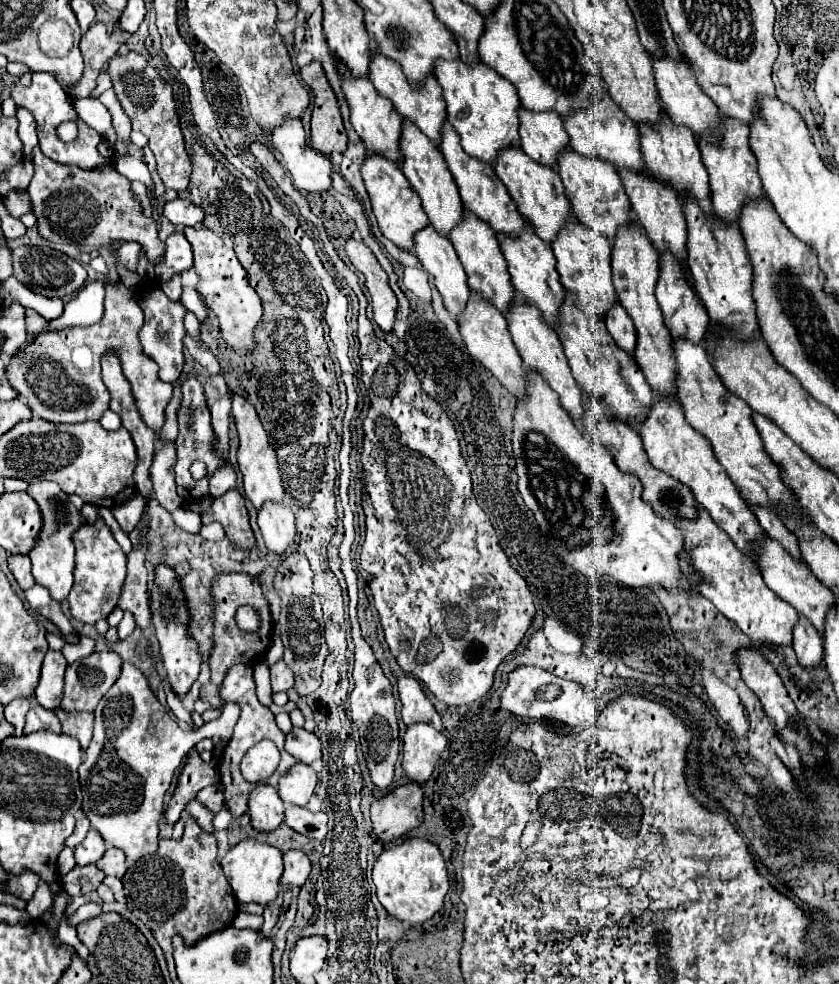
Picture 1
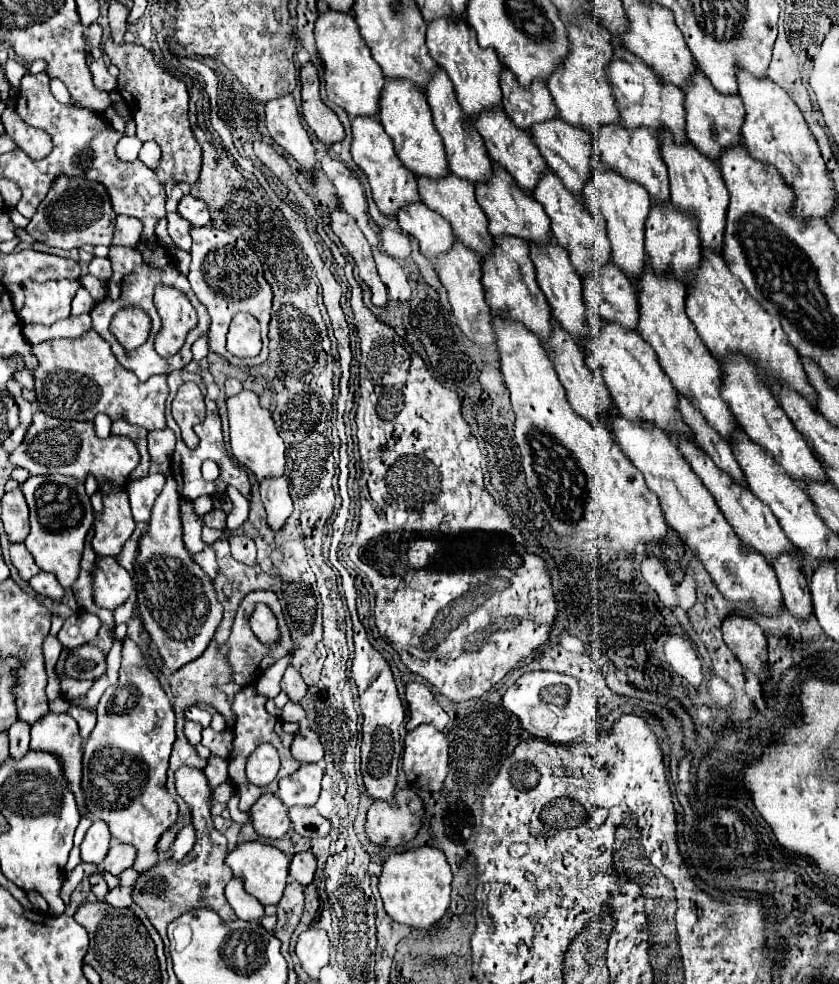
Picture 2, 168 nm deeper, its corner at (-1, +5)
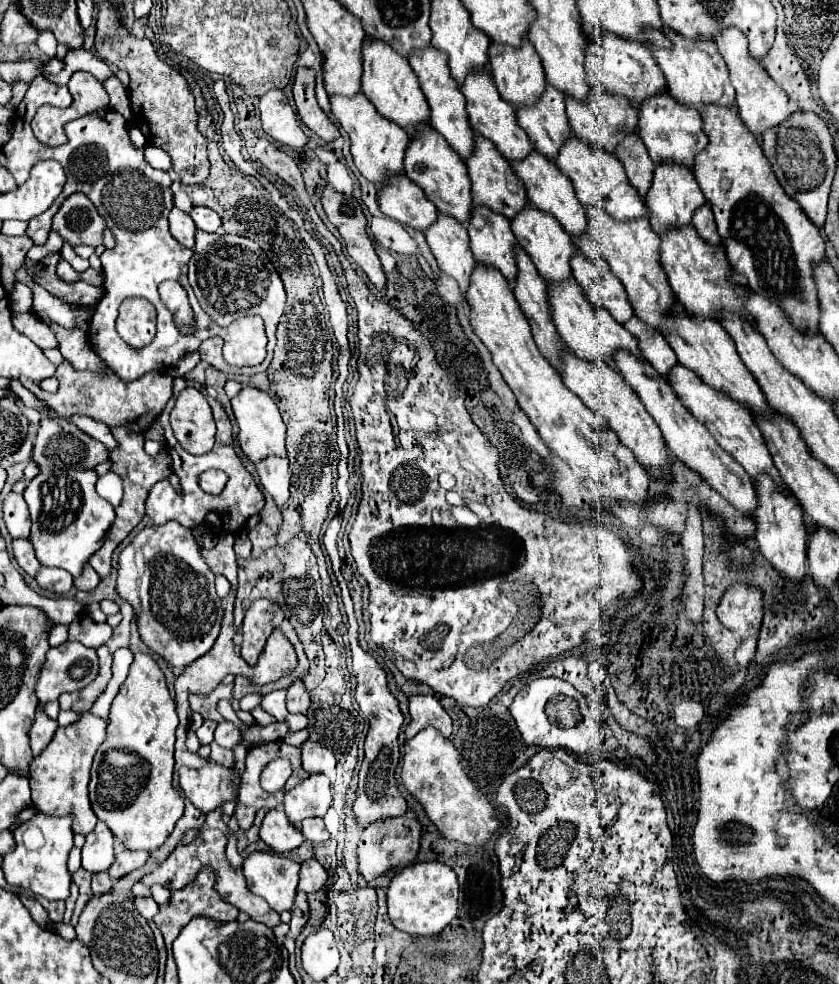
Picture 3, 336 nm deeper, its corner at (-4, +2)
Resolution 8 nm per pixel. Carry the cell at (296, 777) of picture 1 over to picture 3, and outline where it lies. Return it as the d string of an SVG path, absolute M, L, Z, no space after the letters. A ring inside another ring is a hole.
M312 774L302 784L286 792L284 812L292 824L300 824L304 818L324 816L330 804L330 780L324 774Z

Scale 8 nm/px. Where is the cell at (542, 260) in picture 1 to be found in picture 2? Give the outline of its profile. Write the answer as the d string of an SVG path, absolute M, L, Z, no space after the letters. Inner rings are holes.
M493 165L493 181L489 181L487 185L477 185L475 195L489 219L489 233L493 237L521 237L541 247L545 243L551 243L551 233L549 233L551 221L549 221L549 215L545 215L543 205L537 203L531 195L525 195L513 183L513 179L505 169L499 169L497 165Z

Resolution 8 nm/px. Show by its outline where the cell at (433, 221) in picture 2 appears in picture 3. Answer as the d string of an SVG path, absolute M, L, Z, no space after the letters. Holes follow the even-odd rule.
M404 174L392 176L384 188L378 188L378 206L386 216L402 224L410 224L422 232L438 216L436 206L426 200L422 188L416 182L408 180Z

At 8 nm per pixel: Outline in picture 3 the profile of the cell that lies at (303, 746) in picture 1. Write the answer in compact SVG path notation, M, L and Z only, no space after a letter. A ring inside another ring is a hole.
M306 740L302 746L302 766L308 774L326 774L336 766L336 758L328 748Z

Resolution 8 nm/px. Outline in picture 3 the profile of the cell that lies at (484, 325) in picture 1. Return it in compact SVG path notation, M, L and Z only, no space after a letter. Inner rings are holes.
M438 212L436 222L430 224L426 230L426 240L432 254L438 260L440 270L454 276L464 294L468 288L472 268L476 266L464 224L456 222L456 218L448 214Z

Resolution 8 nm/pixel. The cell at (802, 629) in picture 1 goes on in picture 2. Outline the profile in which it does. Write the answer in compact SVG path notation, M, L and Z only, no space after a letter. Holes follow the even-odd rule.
M781 557L773 565L781 593L785 597L785 607L795 619L811 619L813 617L813 605L809 597L809 585L805 575L801 573L799 563L793 557Z

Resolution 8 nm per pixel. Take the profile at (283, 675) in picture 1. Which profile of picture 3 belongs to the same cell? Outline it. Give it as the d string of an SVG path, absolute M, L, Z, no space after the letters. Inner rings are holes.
M296 680L290 688L288 688L288 696L286 696L286 708L290 714L306 714L310 706L310 696L302 684L302 680Z

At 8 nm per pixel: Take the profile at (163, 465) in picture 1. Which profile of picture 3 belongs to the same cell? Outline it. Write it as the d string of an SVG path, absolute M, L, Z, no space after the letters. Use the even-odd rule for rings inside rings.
M168 522L164 526L148 526L122 550L118 562L116 592L134 608L142 642L176 668L186 668L196 658L204 656L214 646L220 634L222 604L214 590L214 574L210 572L204 556L200 554L200 544L192 536L192 532L188 528L180 528L178 522Z

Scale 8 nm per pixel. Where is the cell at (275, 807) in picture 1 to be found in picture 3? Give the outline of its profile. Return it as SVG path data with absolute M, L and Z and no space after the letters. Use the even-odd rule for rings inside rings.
M282 808L270 810L260 828L260 840L276 854L296 850L304 842L304 834L286 818Z

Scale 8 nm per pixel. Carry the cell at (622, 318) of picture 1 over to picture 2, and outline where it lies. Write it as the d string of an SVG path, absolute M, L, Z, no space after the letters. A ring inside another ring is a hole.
M613 263L601 269L601 273L593 273L583 279L583 295L589 299L589 305L599 309L599 315L605 321L613 321L629 331L637 327L637 291Z

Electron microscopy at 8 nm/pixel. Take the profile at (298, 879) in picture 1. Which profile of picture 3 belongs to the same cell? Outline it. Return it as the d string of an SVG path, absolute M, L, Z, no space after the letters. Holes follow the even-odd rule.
M306 860L302 864L302 870L300 870L300 884L298 888L306 894L310 892L316 892L320 890L328 880L328 874L324 870L324 866L318 862L318 860Z

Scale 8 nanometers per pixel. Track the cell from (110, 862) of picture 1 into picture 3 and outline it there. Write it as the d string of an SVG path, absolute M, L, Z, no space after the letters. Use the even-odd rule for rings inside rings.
M132 850L120 852L120 854L116 856L116 860L114 860L114 864L112 864L110 870L108 870L110 878L112 878L112 880L118 880L118 878L122 878L124 874L128 874L128 872L132 872L132 870L144 866L144 862L148 860L148 856L150 856L148 852L132 852Z

